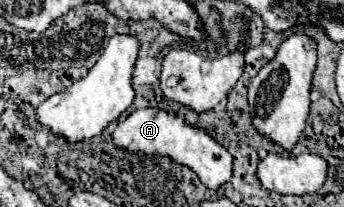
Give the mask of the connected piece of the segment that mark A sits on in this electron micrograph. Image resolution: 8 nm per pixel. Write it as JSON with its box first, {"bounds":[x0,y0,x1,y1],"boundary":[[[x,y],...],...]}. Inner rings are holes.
{"bounds":[113,108,233,190],"boundary":[[[157,108],[133,110],[113,130],[113,144],[133,154],[167,156],[173,162],[191,168],[209,190],[217,190],[219,186],[231,180],[233,156],[229,156],[229,152],[217,140],[213,140],[205,130],[193,128],[181,116],[167,114],[165,110],[157,110]]]}

